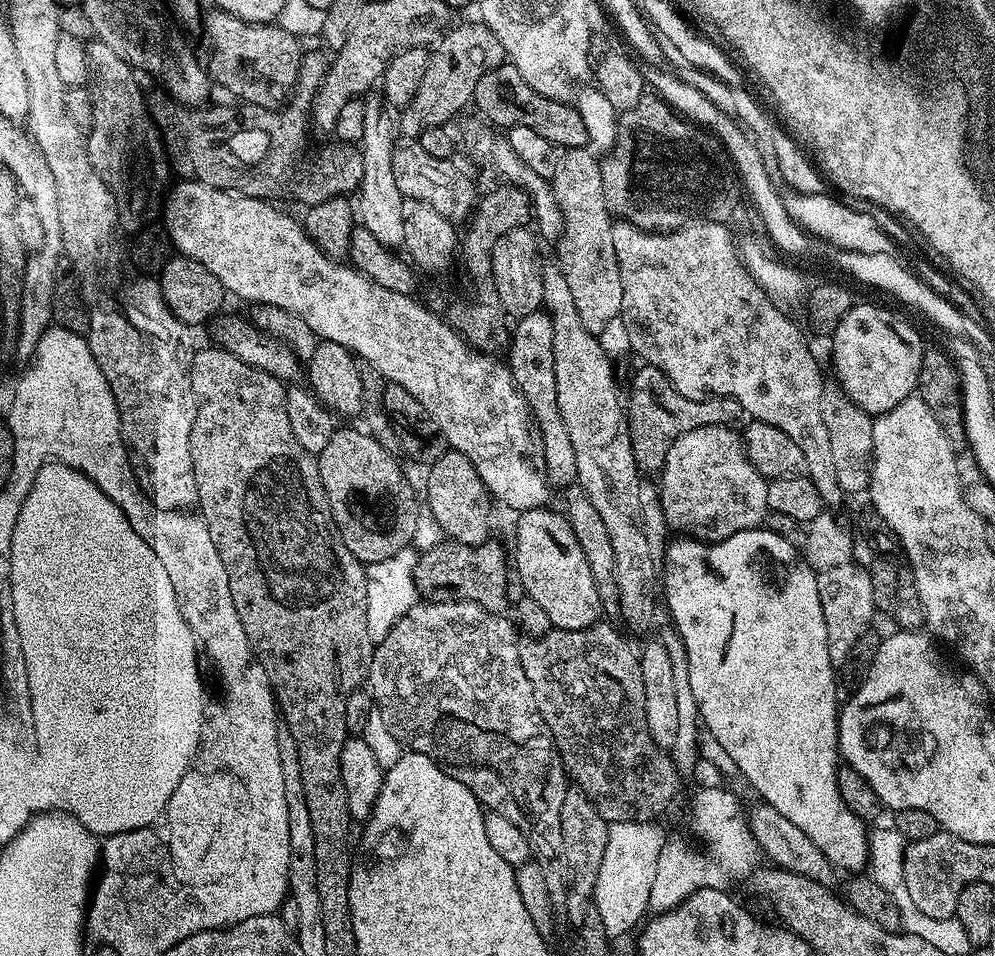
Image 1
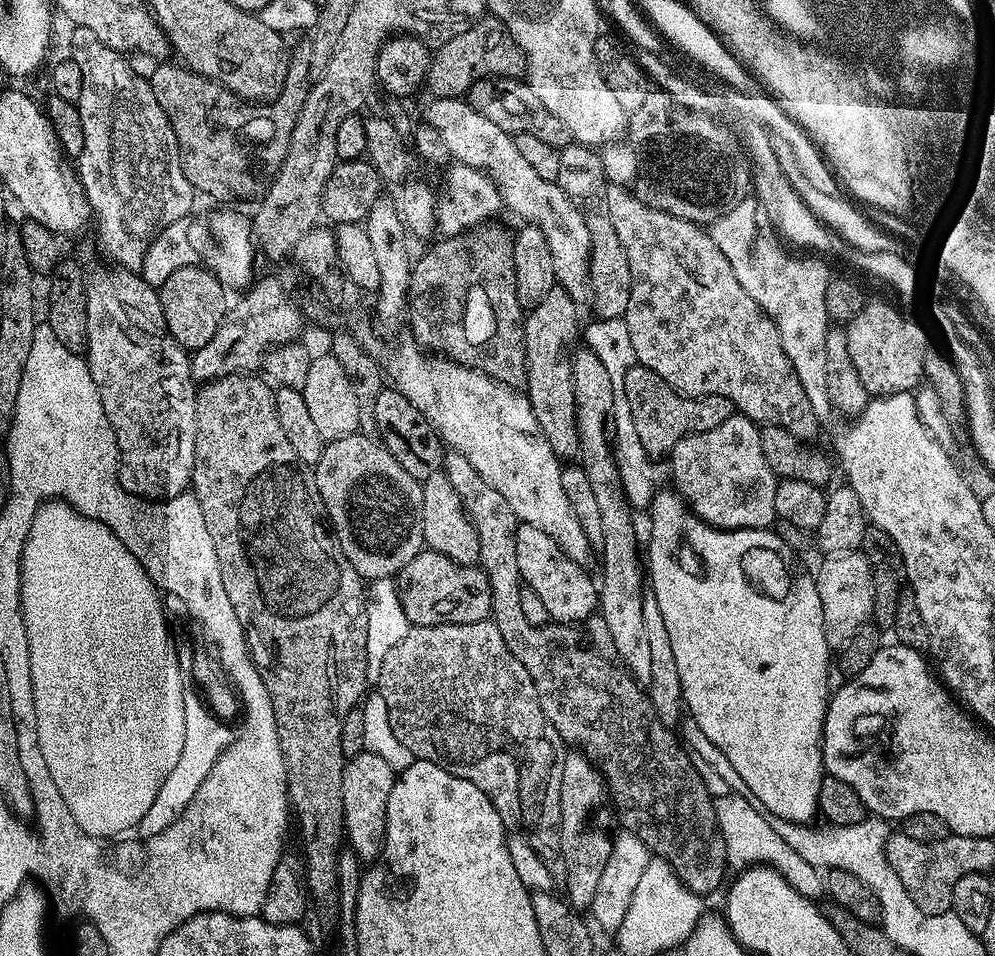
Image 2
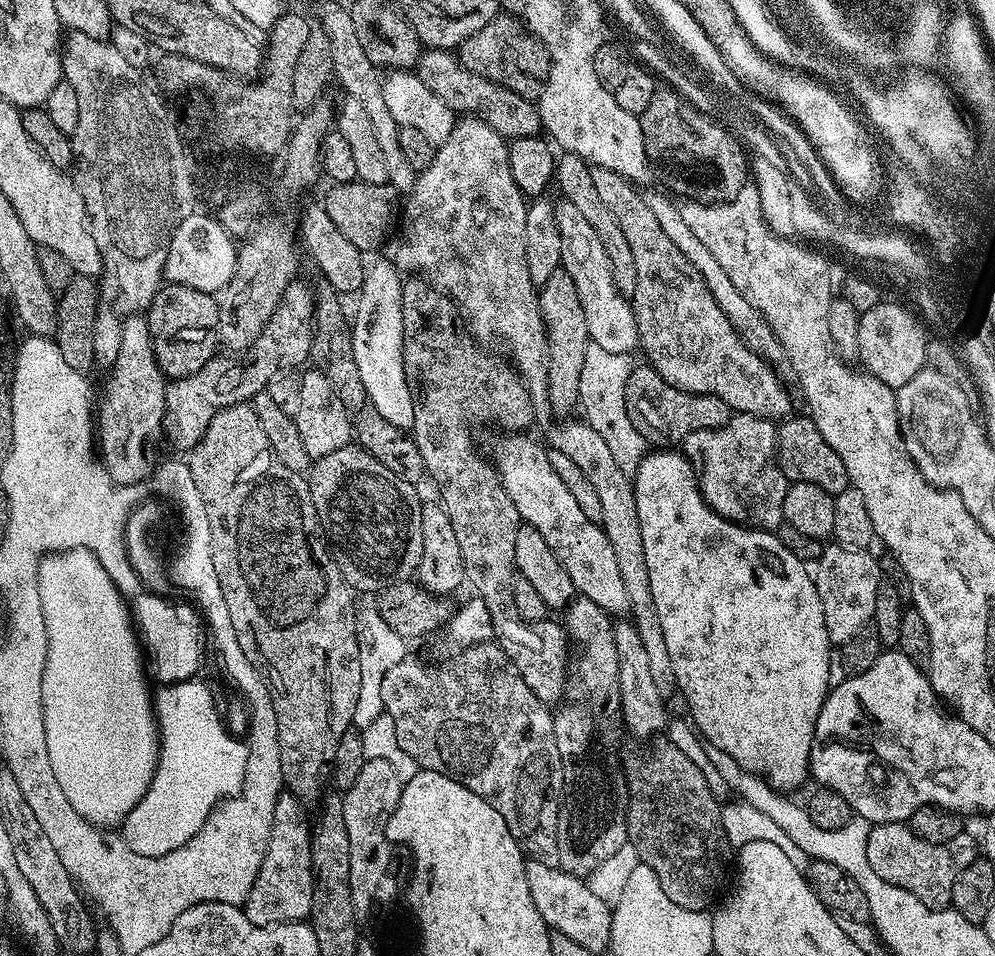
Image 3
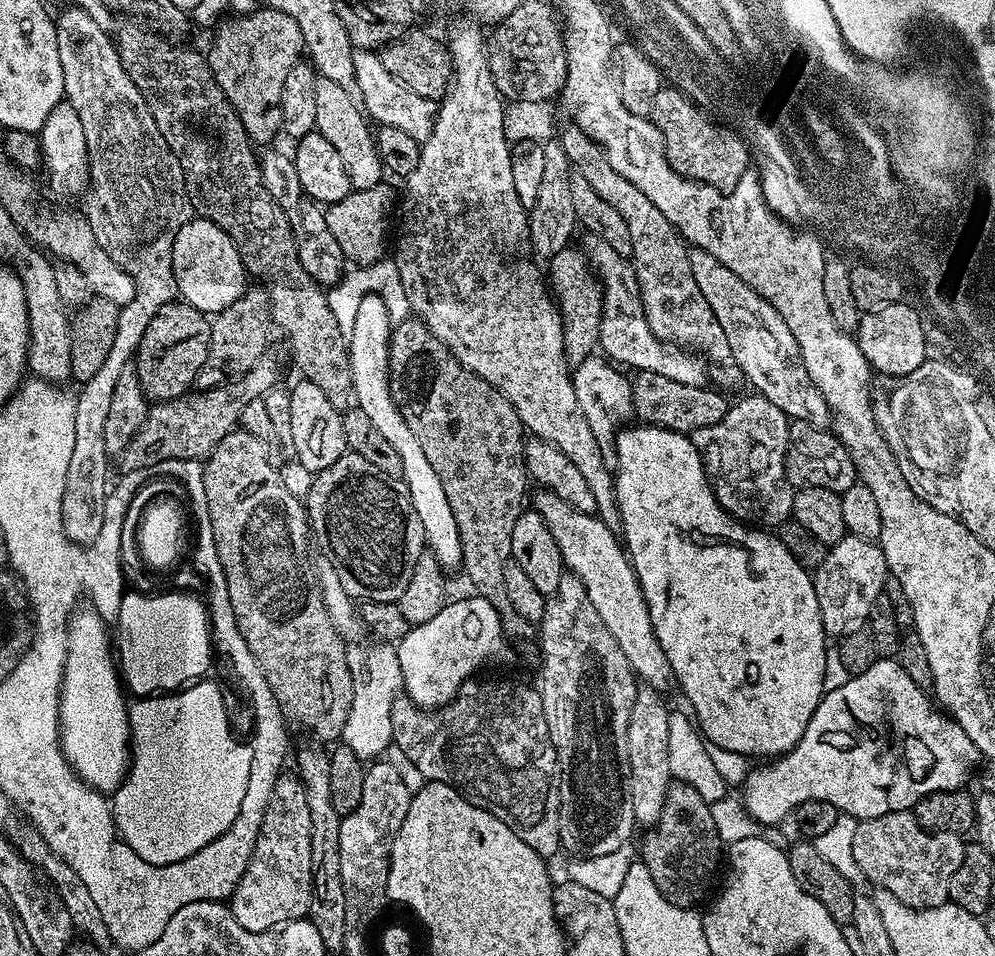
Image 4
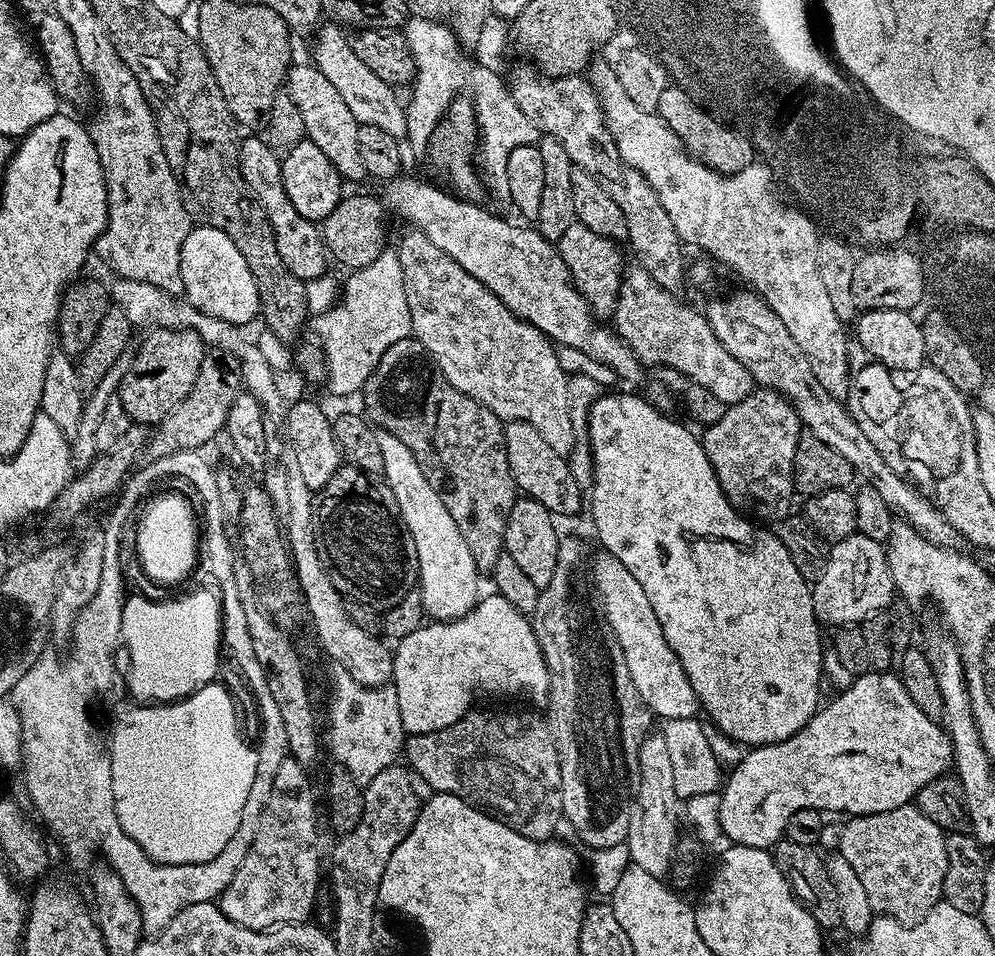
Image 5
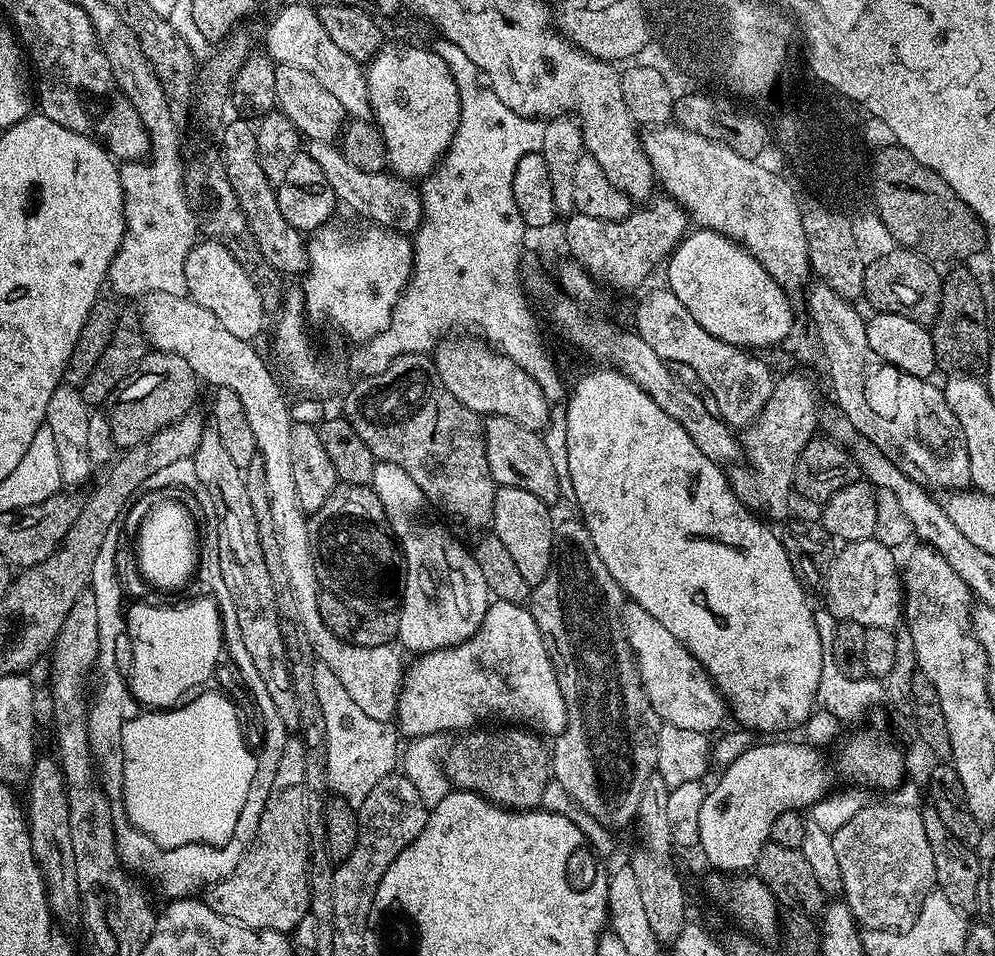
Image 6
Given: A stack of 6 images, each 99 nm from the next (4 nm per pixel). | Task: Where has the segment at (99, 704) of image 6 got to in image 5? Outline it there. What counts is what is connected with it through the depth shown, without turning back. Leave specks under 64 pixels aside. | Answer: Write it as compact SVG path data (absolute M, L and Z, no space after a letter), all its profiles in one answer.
M104 580L104 592L98 592L72 627L68 661L60 663L50 652L44 653L35 666L22 674L18 686L11 690L10 700L16 705L22 722L22 784L27 789L35 814L56 831L70 859L84 860L97 848L104 855L101 856L103 863L116 871L130 898L134 898L142 914L145 933L155 934L161 932L179 912L186 910L186 906L213 903L230 885L230 880L250 850L260 812L274 783L274 774L289 754L286 729L278 705L270 694L262 662L254 658L254 652L239 656L237 660L244 660L239 671L248 679L256 695L260 720L264 723L258 743L256 781L245 804L244 817L237 833L212 861L194 865L162 865L152 861L118 822L114 794L111 792L111 758L105 743L97 741L98 732L87 711L96 698L111 688L116 676L116 652L122 646L124 590L125 580Z

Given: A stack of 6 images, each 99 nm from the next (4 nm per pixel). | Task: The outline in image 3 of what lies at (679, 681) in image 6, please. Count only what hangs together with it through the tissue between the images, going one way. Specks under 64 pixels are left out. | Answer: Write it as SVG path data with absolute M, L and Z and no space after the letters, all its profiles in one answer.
M524 434L505 436L508 437L493 446L490 459L496 465L502 486L506 494L510 494L510 502L514 502L514 510L518 510L521 521L546 538L546 546L554 550L579 595L590 598L590 602L609 614L627 613L626 586L622 586L622 574L618 570L618 561L614 559L614 546L610 546L610 538L606 538L599 523L582 514L582 506L578 506L574 494L566 490L566 482L554 474L548 448L536 440L527 440Z

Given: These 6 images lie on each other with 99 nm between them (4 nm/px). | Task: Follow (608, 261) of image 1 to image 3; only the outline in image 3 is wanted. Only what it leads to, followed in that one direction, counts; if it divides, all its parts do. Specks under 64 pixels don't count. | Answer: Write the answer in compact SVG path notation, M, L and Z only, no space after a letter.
M561 151L556 162L554 184L555 187L560 187L559 195L574 202L574 206L578 206L578 210L582 210L586 222L590 222L590 226L594 226L594 230L602 242L602 250L606 250L606 258L610 258L612 263L612 277L618 290L622 295L631 298L636 285L634 253L630 250L630 242L626 242L626 234L622 234L622 226L618 226L614 214L610 214L610 210L606 210L602 198L598 198L598 190L594 190L594 178L590 165L578 154Z

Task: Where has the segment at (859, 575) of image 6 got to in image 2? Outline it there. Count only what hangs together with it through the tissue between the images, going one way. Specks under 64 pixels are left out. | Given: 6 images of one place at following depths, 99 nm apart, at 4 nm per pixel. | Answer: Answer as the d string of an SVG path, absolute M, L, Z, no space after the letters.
M860 550L855 552L829 552L823 557L820 569L814 572L818 598L822 598L822 618L824 633L829 649L838 650L858 626L872 620L874 606L873 565Z

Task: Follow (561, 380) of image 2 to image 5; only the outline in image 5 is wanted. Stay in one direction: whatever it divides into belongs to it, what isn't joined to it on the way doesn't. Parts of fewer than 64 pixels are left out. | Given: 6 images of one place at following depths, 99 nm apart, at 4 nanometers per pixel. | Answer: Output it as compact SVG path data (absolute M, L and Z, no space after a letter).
M579 222L572 224L558 243L562 262L566 262L576 288L583 294L588 307L592 309L592 315L600 322L611 321L616 314L620 283L624 280L626 271L626 263L624 264L620 248L621 245L612 237L594 234L590 226Z

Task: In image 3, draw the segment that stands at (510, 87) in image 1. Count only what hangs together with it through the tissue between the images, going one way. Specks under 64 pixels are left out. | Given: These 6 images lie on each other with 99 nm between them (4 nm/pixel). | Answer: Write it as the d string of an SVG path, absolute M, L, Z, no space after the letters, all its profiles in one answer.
M425 47L416 60L414 71L421 82L430 86L430 90L452 108L453 113L471 114L485 120L499 136L509 141L519 136L541 135L540 109L533 101L522 98L522 94L514 94L514 90L506 86L490 82L469 68L458 66L457 57L449 49Z

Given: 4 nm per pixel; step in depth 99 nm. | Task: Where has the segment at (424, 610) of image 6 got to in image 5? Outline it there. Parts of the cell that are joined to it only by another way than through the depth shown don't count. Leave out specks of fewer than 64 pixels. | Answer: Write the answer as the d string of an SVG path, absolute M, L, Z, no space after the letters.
M386 431L379 433L378 446L382 446L383 483L390 486L404 529L410 538L414 538L420 604L433 621L462 618L476 605L476 583L482 579L474 554L470 554L470 546L466 546L462 530L458 530L454 518L450 518L450 510L442 506L442 498L434 486L430 486L426 474L422 474L422 466L418 466L414 454L410 454L410 446Z

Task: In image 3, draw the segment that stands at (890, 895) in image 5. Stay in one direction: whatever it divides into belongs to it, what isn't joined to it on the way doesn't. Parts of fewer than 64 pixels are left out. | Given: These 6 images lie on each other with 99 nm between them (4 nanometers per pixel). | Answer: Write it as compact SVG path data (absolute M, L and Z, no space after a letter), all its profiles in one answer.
M907 823L878 824L870 830L870 838L866 842L866 858L870 858L870 866L874 866L874 874L878 874L878 878L886 878L886 882L914 894L914 898L927 908L946 908L952 899L954 878L958 878L958 874L966 870L970 862L978 859L977 837L975 840L968 835L967 831L963 831L958 834L958 838L950 838L950 842L935 844L918 838L918 834L914 834Z

